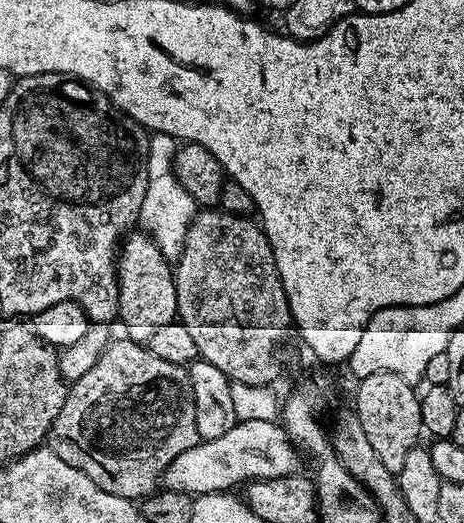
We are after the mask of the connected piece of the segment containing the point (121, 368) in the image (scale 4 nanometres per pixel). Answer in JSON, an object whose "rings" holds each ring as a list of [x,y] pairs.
{"rings":[[[128,339],[120,340],[110,340],[109,346],[103,351],[103,355],[99,355],[95,367],[91,367],[91,371],[87,371],[87,375],[83,375],[83,379],[69,385],[69,394],[63,403],[63,411],[59,411],[59,415],[55,417],[55,423],[51,427],[47,438],[47,445],[48,448],[55,451],[55,455],[59,455],[59,459],[63,459],[63,463],[83,471],[83,475],[87,475],[87,479],[91,479],[91,483],[103,487],[103,491],[130,499],[144,499],[149,494],[158,492],[167,467],[171,463],[175,463],[175,459],[179,459],[179,455],[183,455],[183,451],[191,451],[197,445],[197,442],[201,440],[201,436],[199,435],[199,427],[195,425],[195,399],[191,391],[188,368],[184,365],[166,363],[165,360],[159,359],[159,355],[152,353],[144,344]]]}

